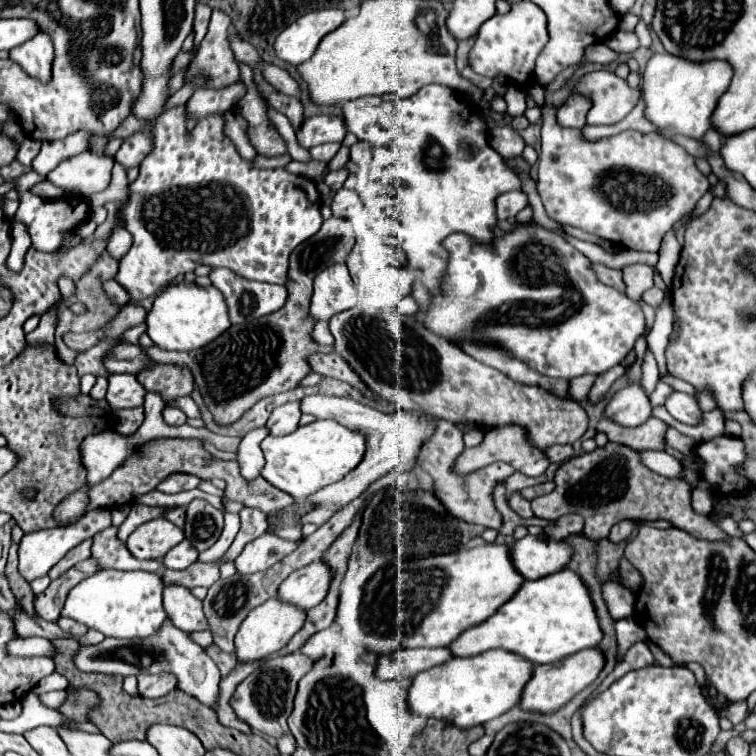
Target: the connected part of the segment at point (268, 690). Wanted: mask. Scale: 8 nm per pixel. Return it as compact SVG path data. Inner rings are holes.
M293 652L287 656L277 656L277 658L263 662L263 666L259 666L253 674L249 674L237 686L231 706L235 708L237 716L243 722L247 722L251 728L255 728L263 734L269 734L273 738L279 738L281 734L285 734L289 730L287 716L293 710L297 682L311 670L311 666L313 666L313 660L309 656L305 656L303 652Z

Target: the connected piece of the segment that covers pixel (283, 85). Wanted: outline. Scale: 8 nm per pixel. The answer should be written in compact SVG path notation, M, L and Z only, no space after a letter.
M263 64L263 74L265 78L281 92L291 94L291 96L299 96L299 84L279 66L271 66L271 64Z

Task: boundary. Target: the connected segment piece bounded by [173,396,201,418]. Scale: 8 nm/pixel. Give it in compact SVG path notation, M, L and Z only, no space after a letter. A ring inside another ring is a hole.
M187 396L187 398L181 398L181 400L175 400L175 402L173 402L173 406L181 408L181 410L187 414L187 418L201 418L199 406L197 406L189 396Z

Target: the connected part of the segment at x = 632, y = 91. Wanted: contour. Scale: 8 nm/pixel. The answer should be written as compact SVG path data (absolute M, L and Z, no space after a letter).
M611 70L583 74L571 92L591 100L587 124L615 124L623 120L641 98L639 88L631 88L627 80Z

